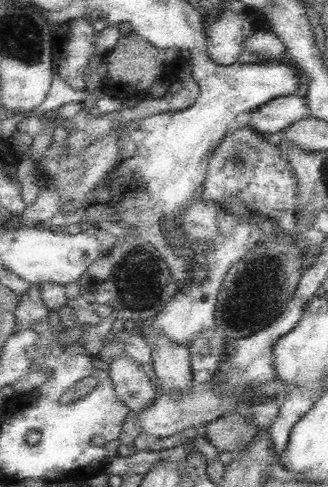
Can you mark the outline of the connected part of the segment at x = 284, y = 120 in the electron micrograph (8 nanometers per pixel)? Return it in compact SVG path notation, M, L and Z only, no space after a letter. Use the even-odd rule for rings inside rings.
M294 93L260 105L258 109L244 116L241 122L252 126L261 135L268 136L283 132L290 123L308 115L309 109L305 98Z

